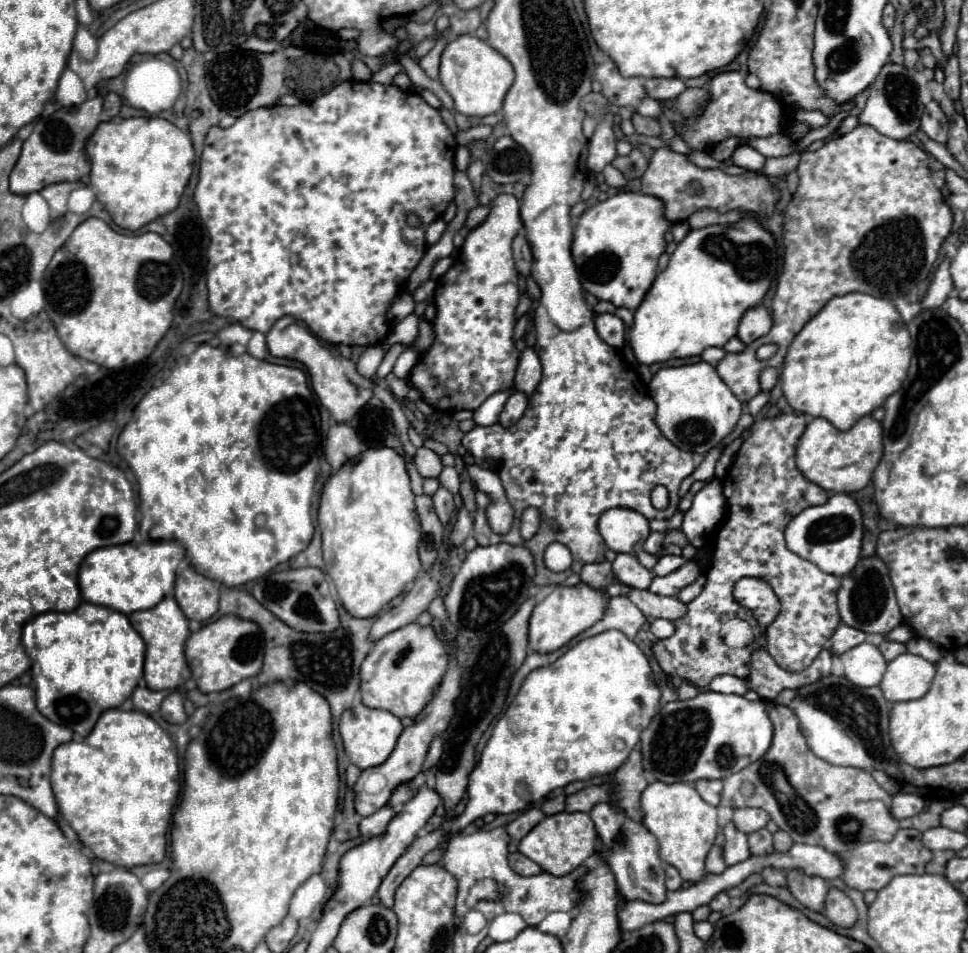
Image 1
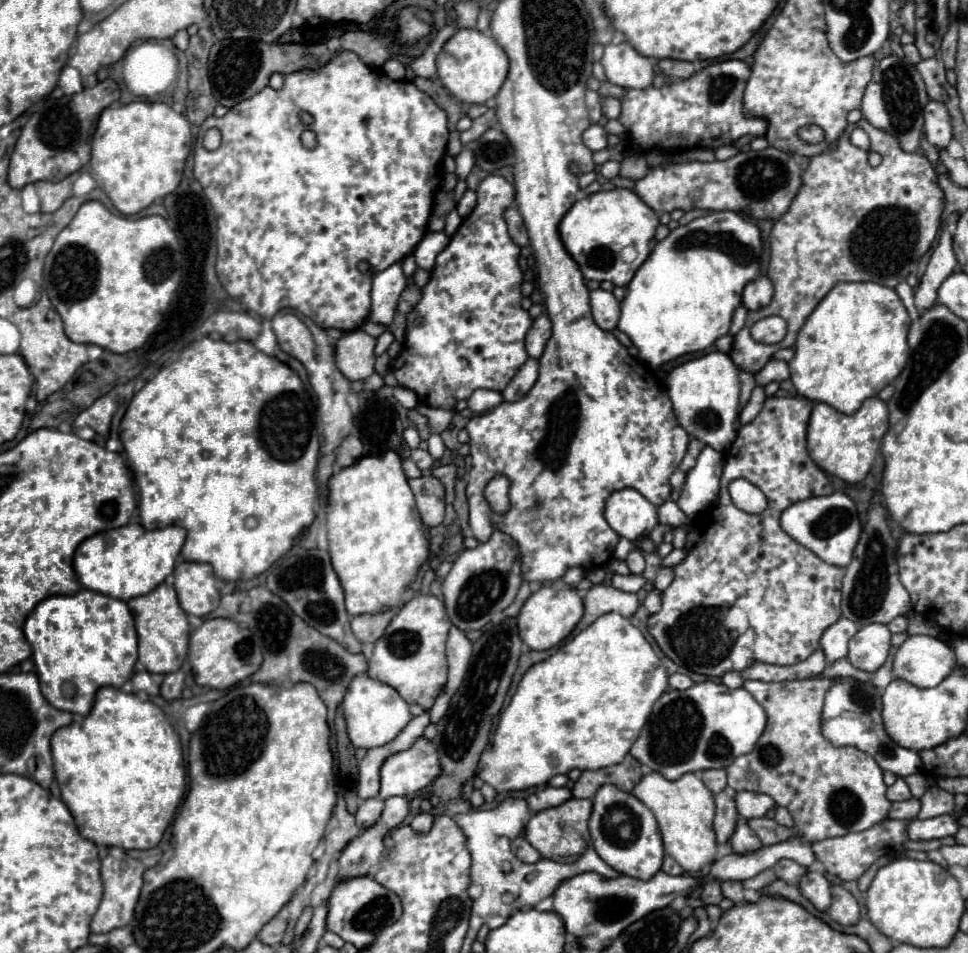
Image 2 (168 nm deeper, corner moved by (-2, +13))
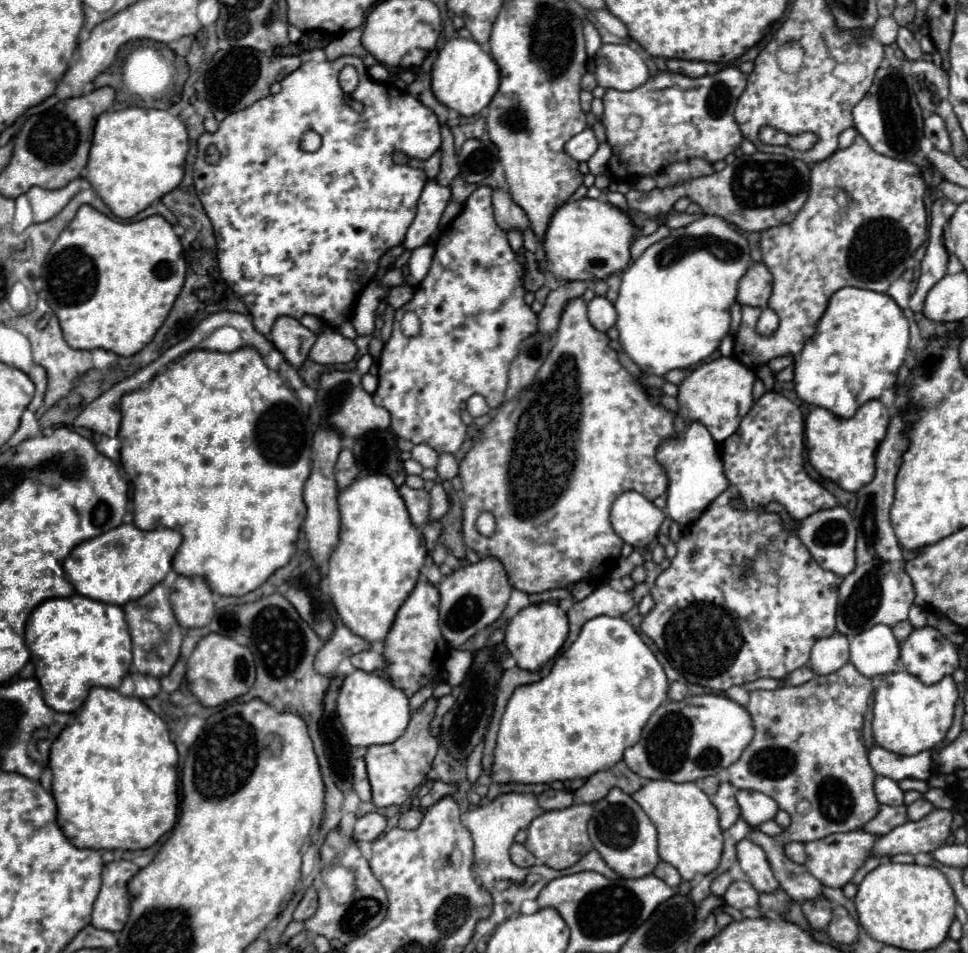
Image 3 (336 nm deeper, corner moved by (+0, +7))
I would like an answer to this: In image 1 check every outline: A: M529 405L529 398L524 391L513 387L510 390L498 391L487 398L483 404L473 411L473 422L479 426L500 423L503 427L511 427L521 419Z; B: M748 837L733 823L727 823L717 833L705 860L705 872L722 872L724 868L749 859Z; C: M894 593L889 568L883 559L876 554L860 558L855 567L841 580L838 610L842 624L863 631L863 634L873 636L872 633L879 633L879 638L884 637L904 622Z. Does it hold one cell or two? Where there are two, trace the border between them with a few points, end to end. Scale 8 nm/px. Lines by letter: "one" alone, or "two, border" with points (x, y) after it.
A: two, border (514, 389), (506, 398), (500, 410), (498, 421)
B: two, border (722, 829), (724, 837), (722, 857), (728, 865)
C: one

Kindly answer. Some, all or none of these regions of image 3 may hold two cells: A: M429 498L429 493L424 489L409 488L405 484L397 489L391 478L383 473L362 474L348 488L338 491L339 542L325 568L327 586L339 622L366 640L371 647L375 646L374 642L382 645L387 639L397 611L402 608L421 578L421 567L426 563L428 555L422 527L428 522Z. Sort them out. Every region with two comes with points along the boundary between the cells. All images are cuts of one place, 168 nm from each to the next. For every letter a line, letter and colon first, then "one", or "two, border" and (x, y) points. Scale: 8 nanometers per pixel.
A: two, border (398, 489), (398, 494), (404, 503), (410, 521), (421, 527)

